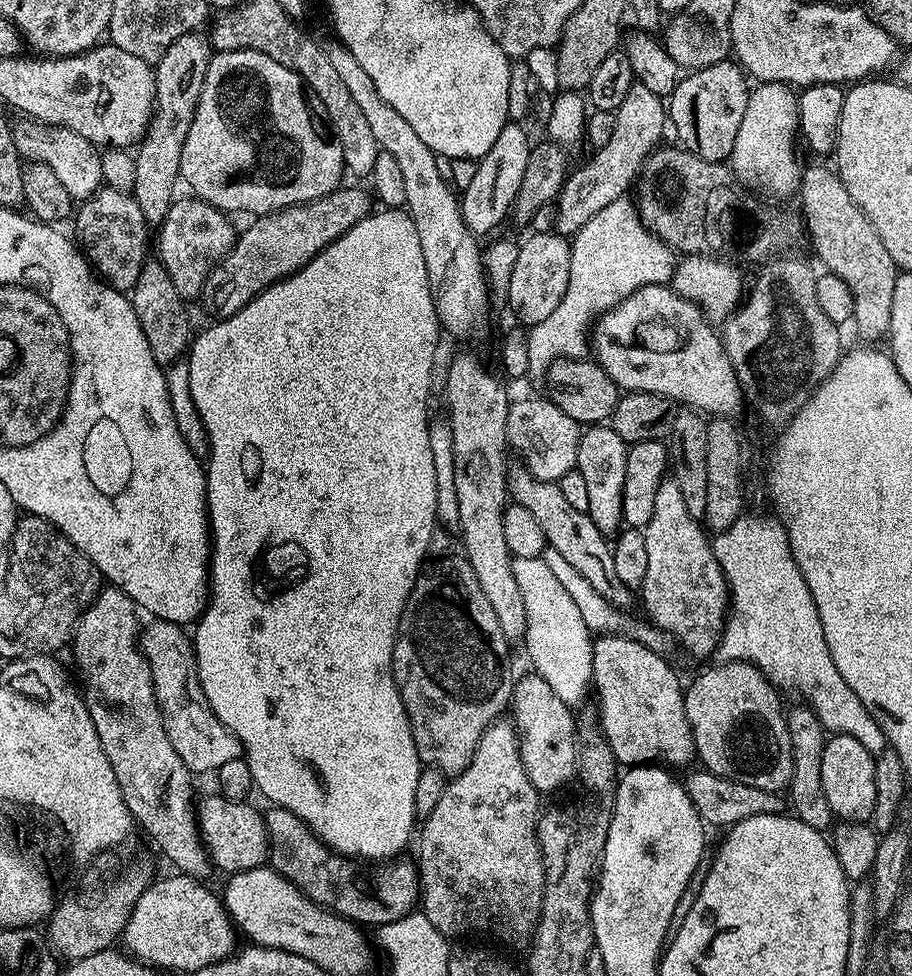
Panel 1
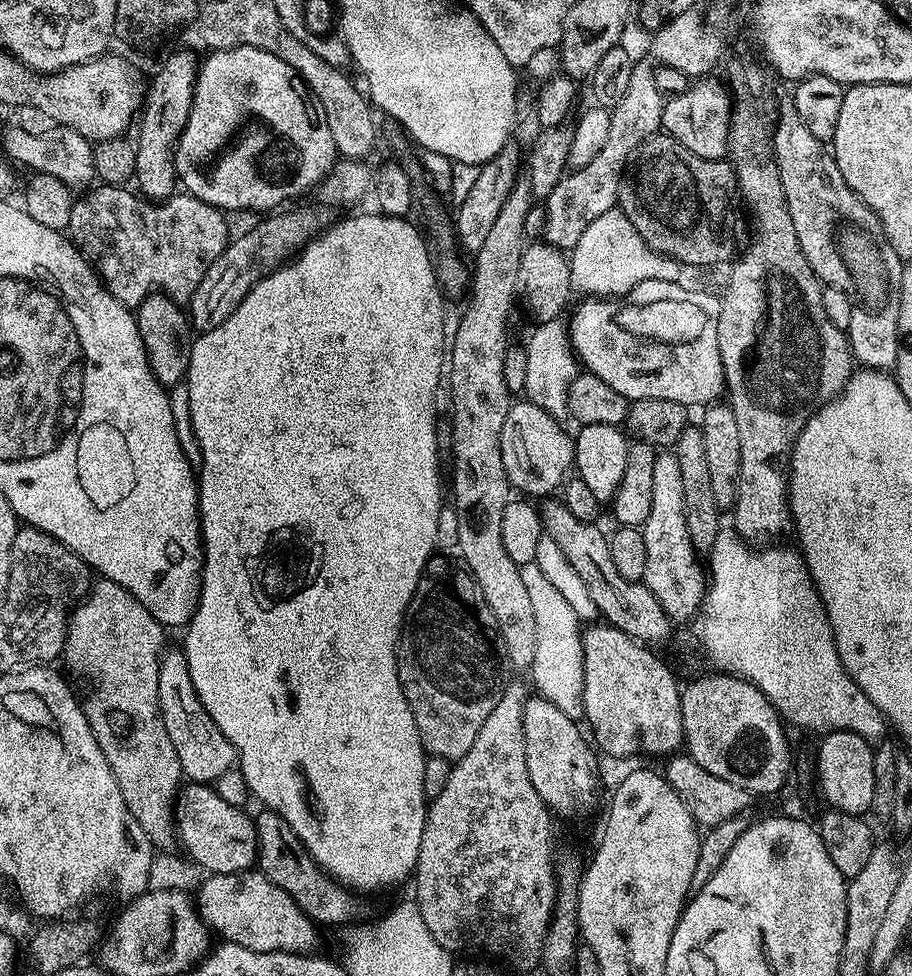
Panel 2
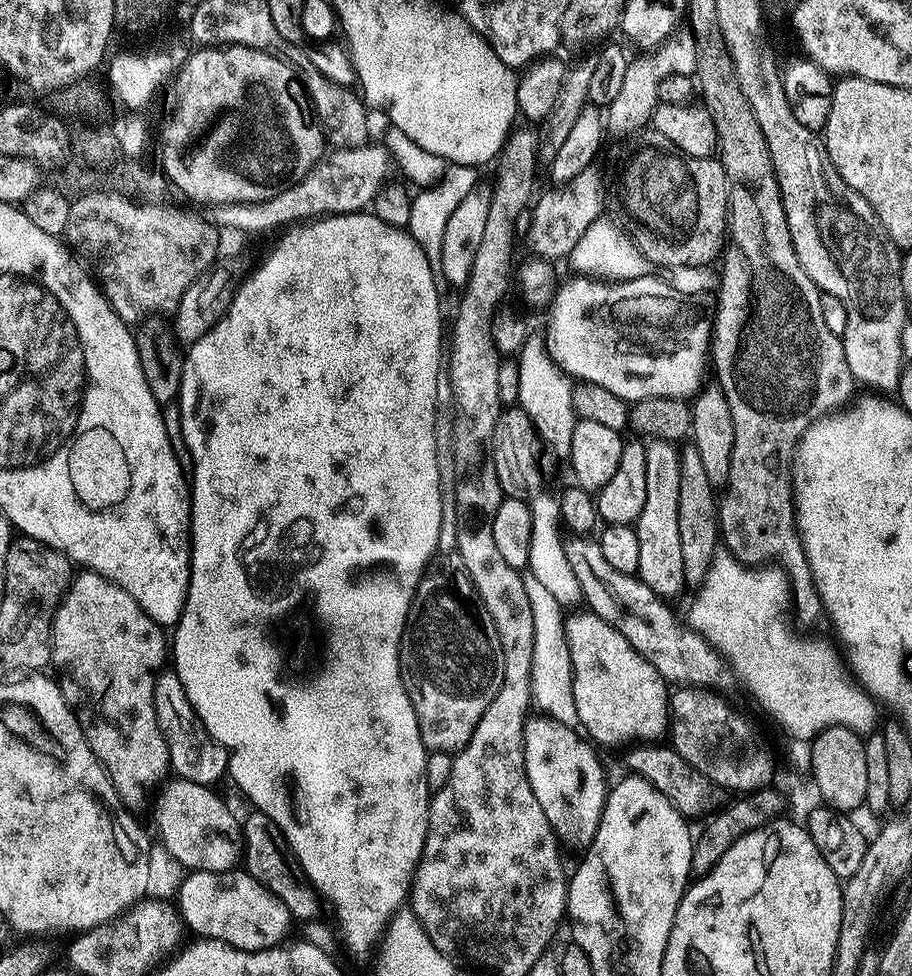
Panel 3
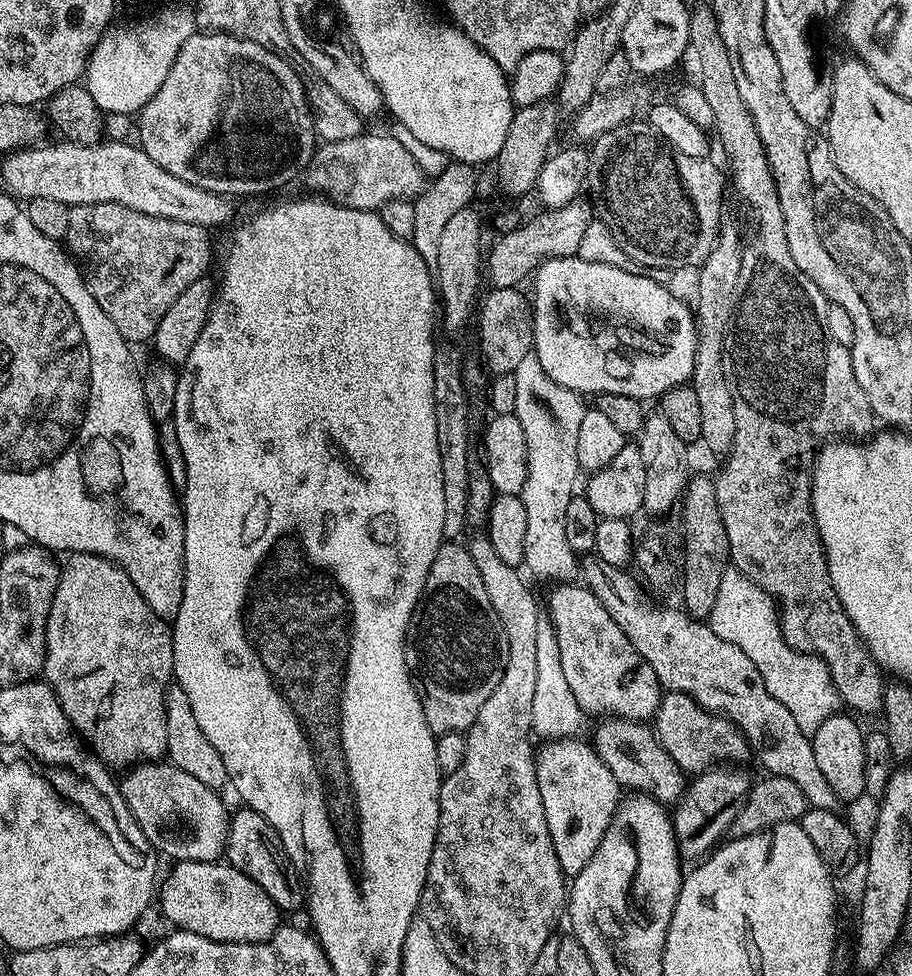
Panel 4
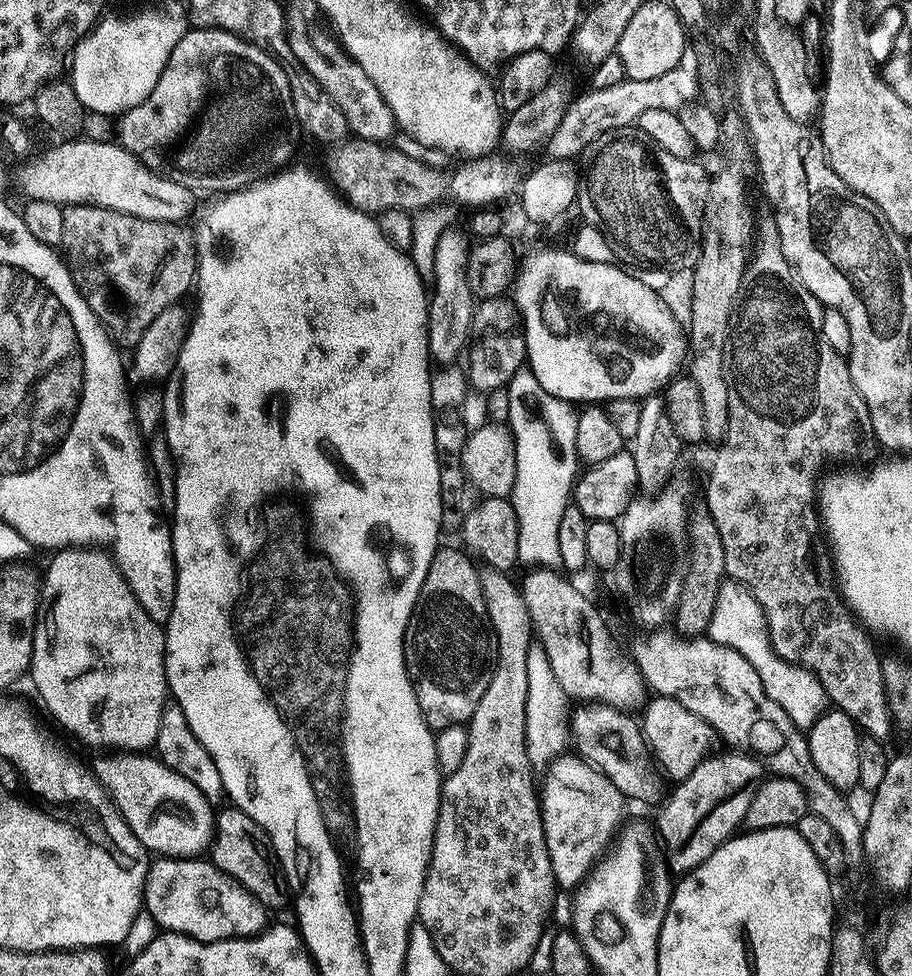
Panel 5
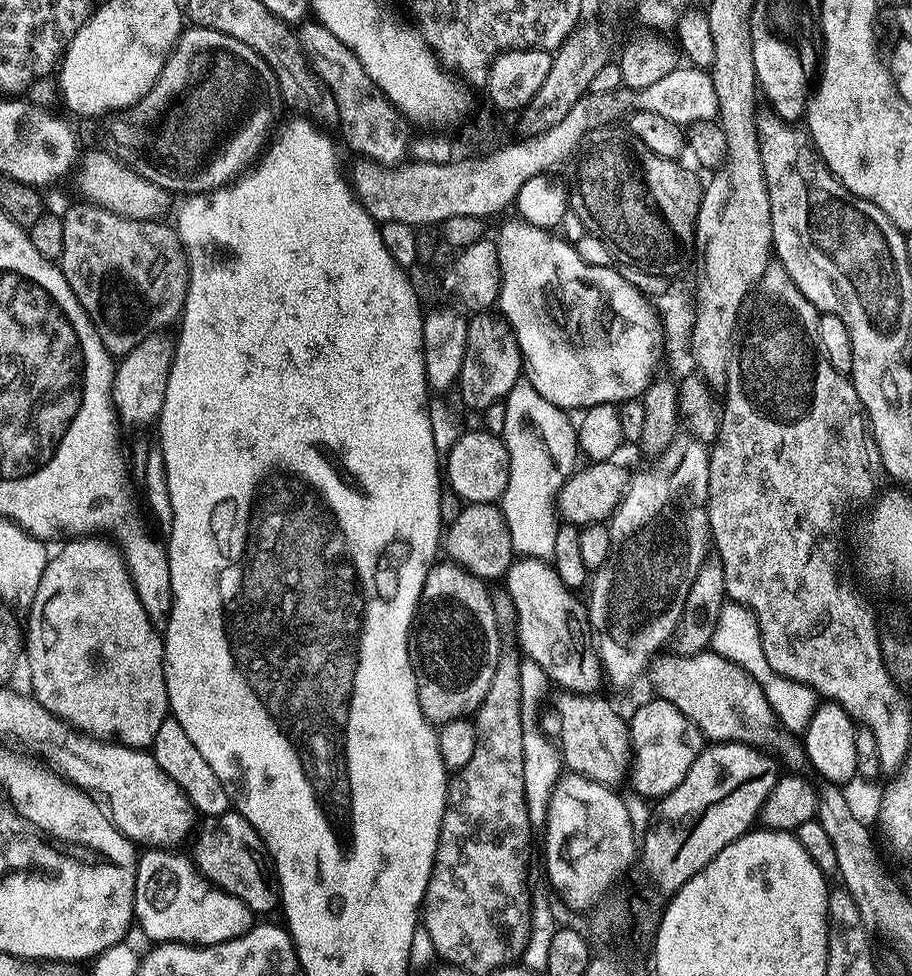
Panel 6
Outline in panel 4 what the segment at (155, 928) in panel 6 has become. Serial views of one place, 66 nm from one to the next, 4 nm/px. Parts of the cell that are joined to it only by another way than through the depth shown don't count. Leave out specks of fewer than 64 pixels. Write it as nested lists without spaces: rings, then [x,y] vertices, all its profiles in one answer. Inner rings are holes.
[[[182,860],[171,865],[168,877],[163,877],[158,888],[158,904],[173,929],[202,934],[202,938],[216,940],[220,944],[257,944],[268,940],[281,927],[282,913],[264,890],[246,874],[227,862],[194,862]]]

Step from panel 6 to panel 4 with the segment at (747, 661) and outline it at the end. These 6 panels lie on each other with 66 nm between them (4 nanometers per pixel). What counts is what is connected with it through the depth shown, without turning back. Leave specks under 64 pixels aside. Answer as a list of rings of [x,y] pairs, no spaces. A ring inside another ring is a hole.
[[[729,570],[722,574],[707,623],[718,638],[738,646],[738,650],[754,662],[768,693],[790,710],[794,722],[798,722],[798,730],[802,730],[805,736],[812,737],[822,722],[841,711],[840,695],[823,660],[819,656],[795,652],[785,643],[772,597],[741,572]]]

